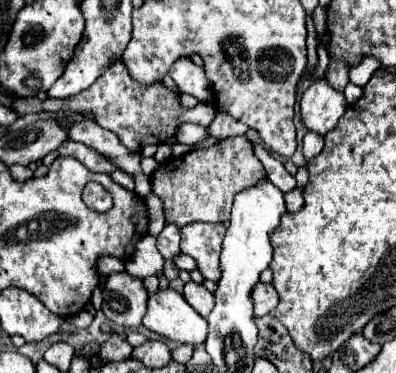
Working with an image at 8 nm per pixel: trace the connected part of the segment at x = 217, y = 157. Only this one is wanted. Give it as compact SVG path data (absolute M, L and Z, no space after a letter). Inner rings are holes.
M231 136L215 146L191 150L183 156L165 160L151 176L153 192L165 204L167 222L185 226L191 222L229 222L235 194L257 186L265 178L265 168L253 152L247 136Z

